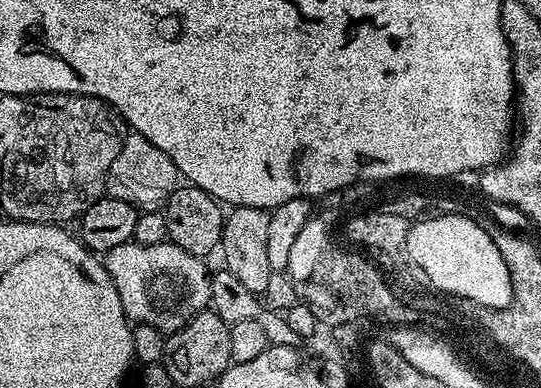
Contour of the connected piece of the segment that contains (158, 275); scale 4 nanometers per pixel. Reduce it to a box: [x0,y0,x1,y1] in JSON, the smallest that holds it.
[105,241,211,333]

